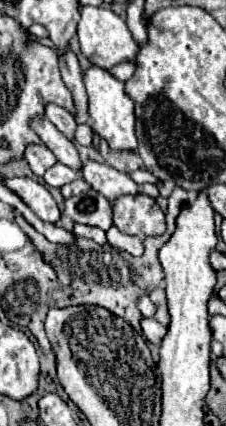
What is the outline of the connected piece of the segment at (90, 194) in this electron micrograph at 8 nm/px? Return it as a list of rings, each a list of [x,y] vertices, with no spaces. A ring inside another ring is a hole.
[[[87,190],[83,194],[71,196],[65,200],[65,214],[77,224],[89,224],[103,230],[109,230],[113,224],[111,204],[97,190]]]

